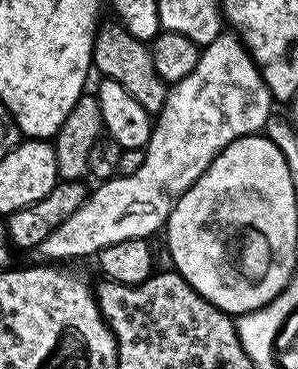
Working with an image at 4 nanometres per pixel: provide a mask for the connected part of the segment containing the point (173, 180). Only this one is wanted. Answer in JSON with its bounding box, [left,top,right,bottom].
[37,32,273,260]

